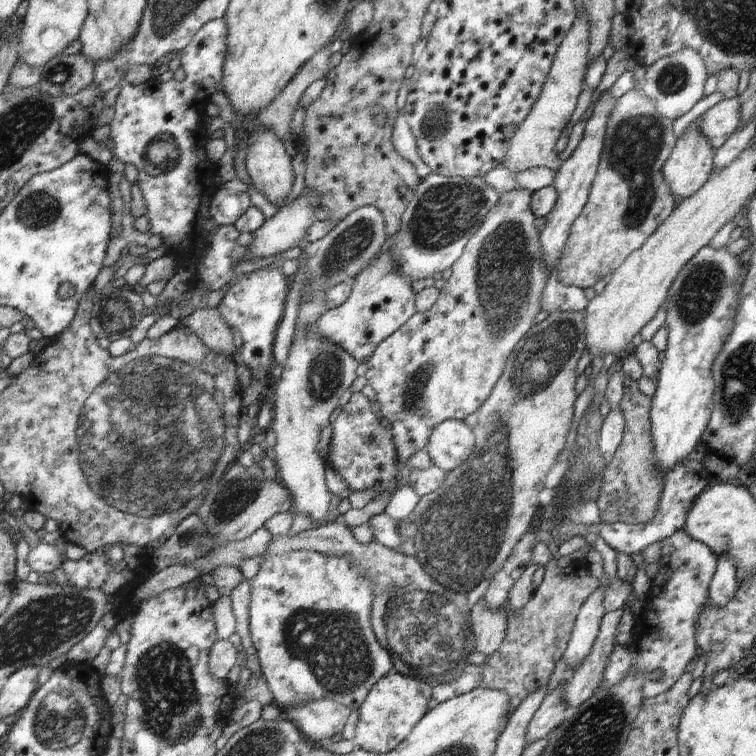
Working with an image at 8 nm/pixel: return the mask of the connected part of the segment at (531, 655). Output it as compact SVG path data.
M554 559L545 565L545 575L540 586L534 590L528 603L519 610L507 611L507 629L502 644L490 657L487 664L482 666L483 684L488 689L500 689L507 692L511 700L509 714L532 692L538 685L548 684L549 676L556 666L556 662L563 657L567 647L578 611L581 604L600 587L599 578L590 576L586 559L575 559L567 565L560 567Z

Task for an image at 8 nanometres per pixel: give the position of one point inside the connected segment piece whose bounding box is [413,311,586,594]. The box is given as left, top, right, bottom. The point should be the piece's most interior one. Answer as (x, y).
(466, 530)

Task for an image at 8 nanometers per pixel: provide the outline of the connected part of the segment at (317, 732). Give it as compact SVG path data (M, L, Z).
M320 699L312 701L311 703L304 703L298 707L293 707L293 715L295 716L292 721L302 732L305 738L312 738L316 742L324 739L330 739L334 734L340 734L344 730L344 725L348 716L352 714L352 710L330 699Z

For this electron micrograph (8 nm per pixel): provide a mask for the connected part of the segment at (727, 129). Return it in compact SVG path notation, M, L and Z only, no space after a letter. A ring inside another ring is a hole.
M735 96L710 107L696 120L696 126L713 148L717 149L732 136L741 121L741 104L738 96Z

